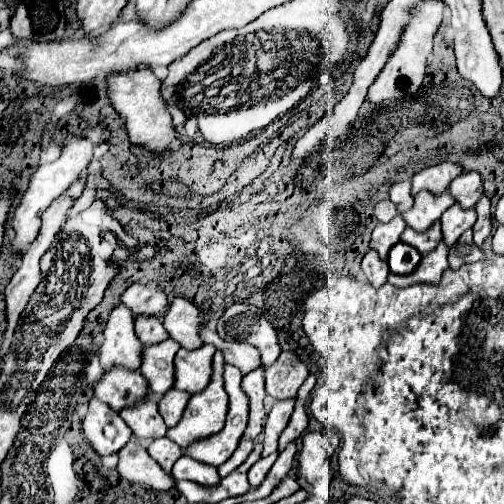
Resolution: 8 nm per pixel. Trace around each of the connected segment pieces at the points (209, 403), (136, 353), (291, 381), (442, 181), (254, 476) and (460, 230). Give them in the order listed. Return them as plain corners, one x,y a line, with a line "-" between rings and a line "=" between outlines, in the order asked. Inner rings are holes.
217,351
213,357
213,377
207,389
193,395
177,427
167,431
167,437
181,449
189,443
209,437
223,429
227,415
227,393
223,389
223,353
=
119,303
111,311
103,337
105,339
103,339
101,355
99,355
103,369
111,369
115,365
139,369
143,343
139,341
135,329
133,329
131,311
127,311
123,303
=
283,351
279,359
265,369
265,389
273,399
295,397
303,381
307,379
309,369
297,353
=
439,163
433,167
427,167
419,171
411,183
413,183
413,193
419,191
429,191
429,193
445,193
449,189
449,183
461,175
461,167
457,163
=
277,453
275,455
269,455
269,457
263,457
263,459
259,459
251,469
249,469
249,483
251,483
251,487
257,487
263,479
265,479
265,475
267,475
267,471
271,469
271,465
277,461
=
457,203
453,207
449,207
443,217
441,217
441,227
443,227
443,241
445,245
455,245
455,241
459,241
459,237
473,227
477,215
475,209
461,209

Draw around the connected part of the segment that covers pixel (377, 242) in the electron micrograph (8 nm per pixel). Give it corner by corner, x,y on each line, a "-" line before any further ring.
397,215
395,221
389,221
389,223
385,223
385,225
379,223
379,225
373,229
373,235
371,235
371,243
369,243
371,249
377,251
383,261
387,261
387,255
389,255
391,247
399,243
399,237
401,237
401,233
405,231
405,227
407,227
407,225
405,225
405,221
403,221
401,215

